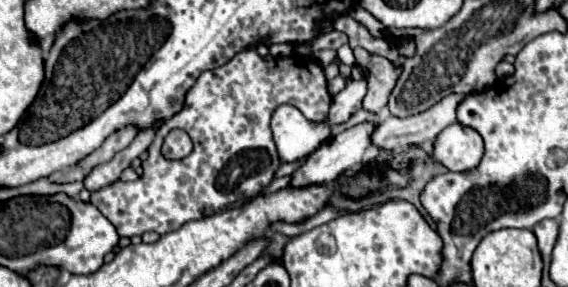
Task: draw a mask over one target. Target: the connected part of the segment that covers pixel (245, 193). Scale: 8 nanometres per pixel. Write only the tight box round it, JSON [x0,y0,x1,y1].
[90,51,332,237]

